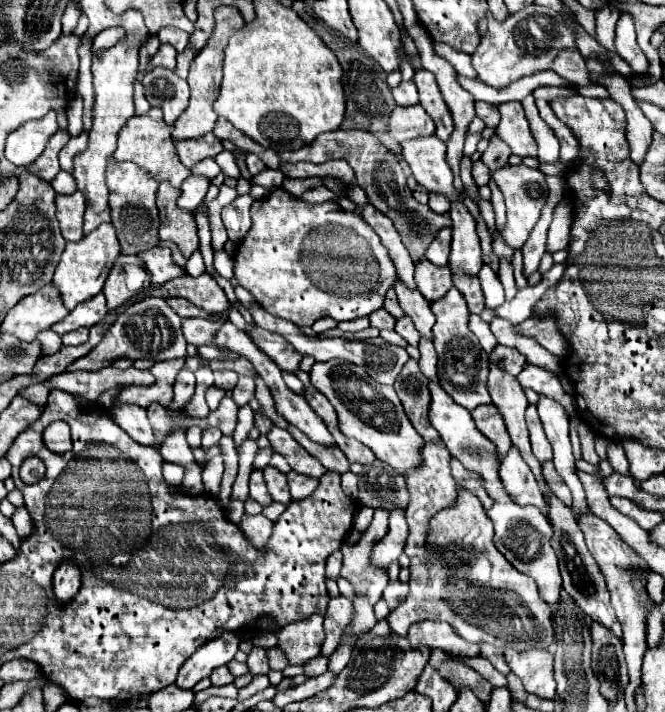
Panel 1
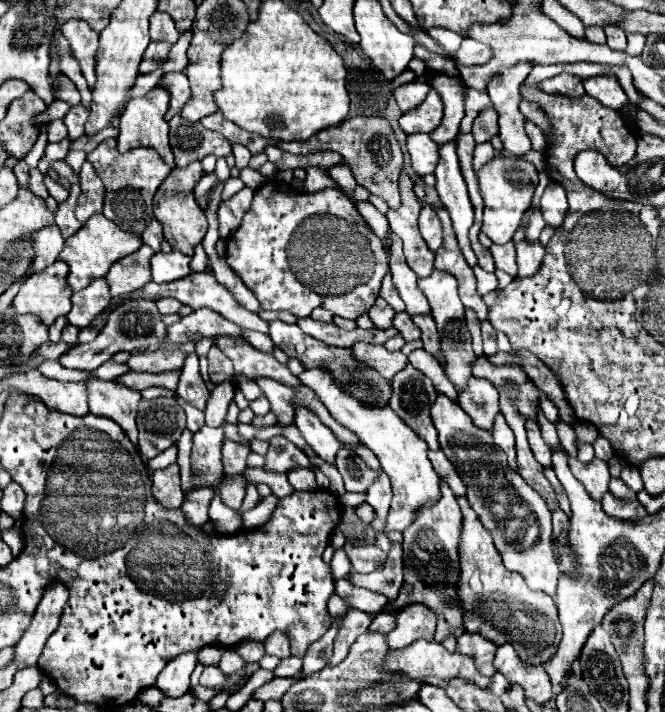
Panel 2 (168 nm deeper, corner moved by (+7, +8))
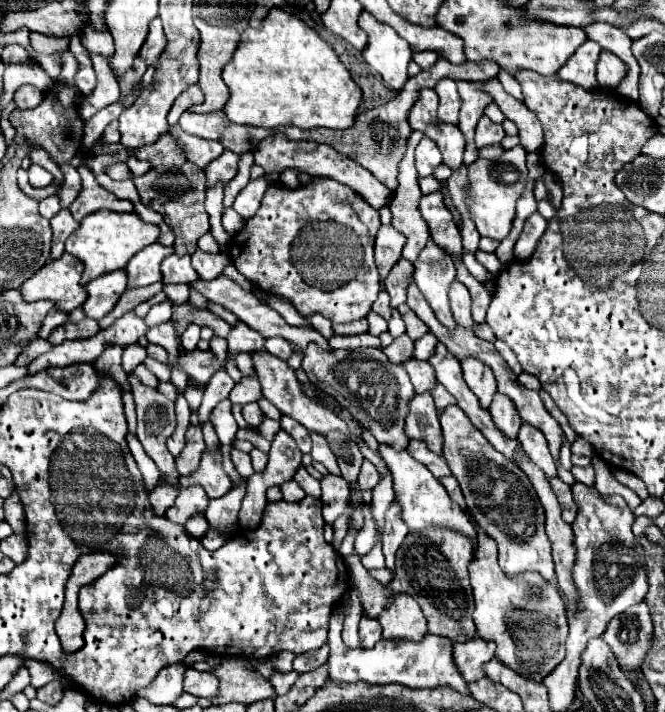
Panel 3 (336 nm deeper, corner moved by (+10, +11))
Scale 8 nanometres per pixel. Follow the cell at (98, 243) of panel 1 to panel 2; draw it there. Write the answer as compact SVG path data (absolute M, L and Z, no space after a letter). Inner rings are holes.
M96 213L82 225L82 229L76 235L66 239L64 249L62 249L58 259L66 261L70 265L68 285L72 287L72 291L80 291L86 285L90 285L94 279L106 277L108 269L112 267L112 263L116 263L124 255L130 255L130 253L138 251L140 245L142 245L140 235L132 235L130 231L124 231L116 223L106 219L102 213Z

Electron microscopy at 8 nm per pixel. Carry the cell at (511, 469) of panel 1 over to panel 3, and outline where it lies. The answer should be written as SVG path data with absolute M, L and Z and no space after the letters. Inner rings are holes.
M497 392L497 396L493 398L493 404L489 406L489 414L493 418L493 424L505 438L517 438L517 432L521 428L521 418L517 416L517 410L513 408L513 404L509 404L507 396L501 396Z

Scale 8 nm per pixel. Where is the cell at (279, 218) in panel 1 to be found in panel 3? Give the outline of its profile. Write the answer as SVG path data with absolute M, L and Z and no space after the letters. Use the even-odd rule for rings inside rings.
M313 178L311 184L295 190L283 184L271 184L261 200L257 214L245 220L243 228L233 234L229 256L235 268L261 290L285 298L301 316L323 314L331 322L353 322L367 316L371 304L381 290L377 266L373 260L373 244L379 222L379 212L349 186L331 178Z

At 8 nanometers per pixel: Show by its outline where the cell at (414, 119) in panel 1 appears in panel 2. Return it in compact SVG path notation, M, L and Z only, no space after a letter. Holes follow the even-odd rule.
M432 89L428 99L414 111L410 113L404 113L400 117L400 127L412 135L412 133L430 133L434 131L440 121L442 121L442 113L444 111L444 105L442 105L442 97Z

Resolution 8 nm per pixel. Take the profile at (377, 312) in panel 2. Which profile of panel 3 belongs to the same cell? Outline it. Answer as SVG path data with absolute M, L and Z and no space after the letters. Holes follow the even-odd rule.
M385 290L379 292L379 298L373 304L373 312L377 312L379 316L383 316L385 320L391 318L391 306L389 306L389 294Z

